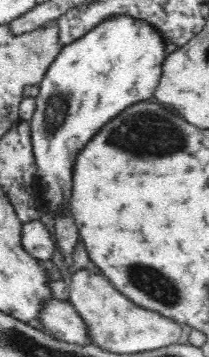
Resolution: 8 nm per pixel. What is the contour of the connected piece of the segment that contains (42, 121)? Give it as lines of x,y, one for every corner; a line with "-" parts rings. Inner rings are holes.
118,17
101,22
57,54
40,82
36,109
28,120
39,199
49,218
69,214
73,170
89,142
125,108
154,96
166,45
148,24

